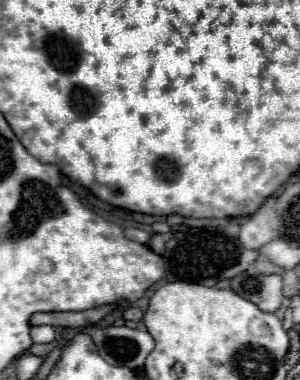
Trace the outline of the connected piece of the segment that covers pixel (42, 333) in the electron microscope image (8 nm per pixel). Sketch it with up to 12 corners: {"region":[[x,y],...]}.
{"region":[[34,326],[32,340],[48,344],[54,340],[52,326]]}

